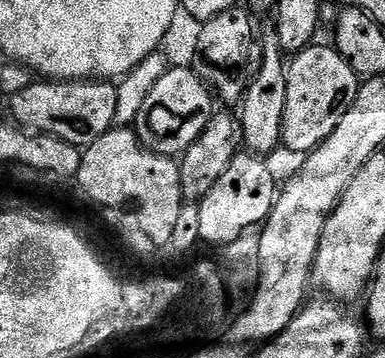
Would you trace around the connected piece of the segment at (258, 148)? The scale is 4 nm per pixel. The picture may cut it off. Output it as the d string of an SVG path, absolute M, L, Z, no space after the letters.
M269 29L260 44L263 49L263 65L258 71L252 72L245 97L239 104L239 118L245 138L244 146L254 155L269 157L276 147L282 146L283 108L287 105L287 59L279 45L276 30Z

